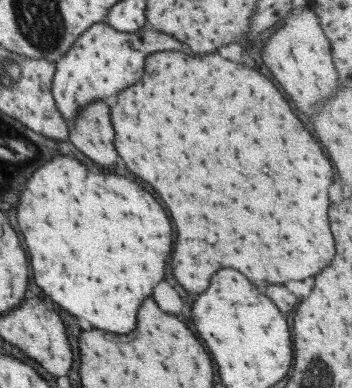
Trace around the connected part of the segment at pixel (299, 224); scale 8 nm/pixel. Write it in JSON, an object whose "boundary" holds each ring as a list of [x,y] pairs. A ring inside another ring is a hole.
{"boundary":[[[161,51],[153,53],[147,59],[147,67],[139,83],[133,83],[123,93],[115,97],[115,105],[111,107],[111,121],[115,131],[115,149],[123,157],[125,165],[147,181],[157,195],[163,199],[167,211],[171,211],[171,219],[175,225],[175,245],[171,253],[173,275],[191,293],[203,293],[209,287],[209,279],[215,271],[223,267],[233,267],[247,275],[253,285],[279,285],[285,281],[301,281],[303,277],[313,277],[321,269],[325,269],[335,251],[333,251],[333,235],[329,229],[329,185],[333,181],[333,167],[325,157],[319,143],[313,135],[303,127],[303,123],[295,117],[289,107],[289,101],[281,95],[281,91],[259,71],[249,69],[247,65],[231,63],[219,55],[205,57],[189,57],[179,51]]]}

